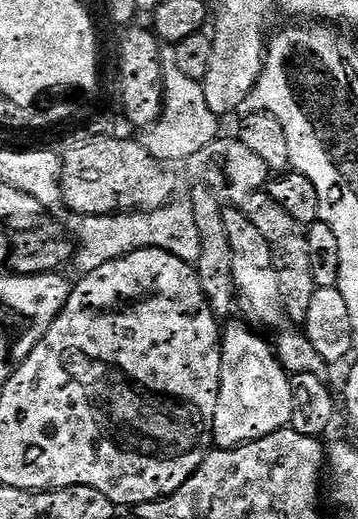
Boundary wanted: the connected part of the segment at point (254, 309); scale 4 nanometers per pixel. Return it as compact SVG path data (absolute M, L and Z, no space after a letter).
M227 206L223 209L225 218L225 231L229 237L229 246L233 254L233 278L235 279L235 291L237 304L245 317L246 323L258 326L260 329L271 327L283 312L281 302L281 286L277 282L277 270L271 262L271 247L257 226L247 220L246 214L238 207Z

